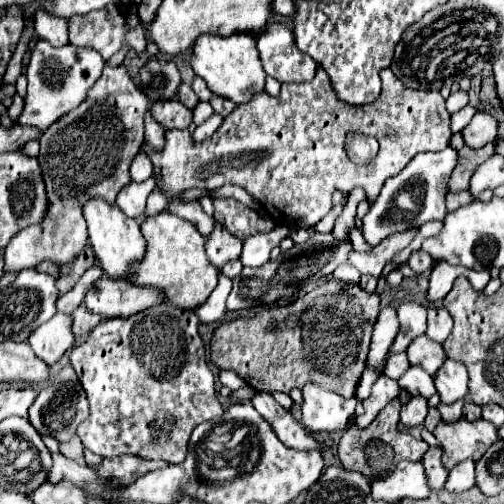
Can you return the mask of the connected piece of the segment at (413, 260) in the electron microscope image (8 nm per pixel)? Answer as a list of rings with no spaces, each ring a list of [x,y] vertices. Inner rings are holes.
[[[415,251],[415,253],[411,253],[411,257],[409,257],[409,261],[407,261],[407,265],[415,271],[415,273],[427,273],[429,269],[431,269],[431,257],[429,255],[425,255],[425,251]]]

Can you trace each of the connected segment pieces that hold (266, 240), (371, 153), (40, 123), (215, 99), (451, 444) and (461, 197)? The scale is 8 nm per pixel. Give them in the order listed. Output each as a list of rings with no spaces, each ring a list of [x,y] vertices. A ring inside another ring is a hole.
[[[277,225],[273,231],[269,233],[257,233],[253,237],[249,237],[243,243],[243,253],[241,253],[241,263],[245,267],[261,267],[263,263],[269,261],[269,253],[271,249],[275,249],[283,237],[289,235],[289,227],[285,225]]]
[[[349,135],[345,147],[347,147],[351,161],[357,165],[369,163],[379,151],[378,141],[367,135]]]
[[[37,41],[31,51],[31,59],[25,73],[27,95],[25,95],[25,107],[23,107],[19,123],[33,125],[45,131],[51,123],[55,123],[59,117],[69,113],[73,107],[77,107],[85,99],[89,87],[93,87],[93,83],[101,77],[103,65],[105,61],[95,49],[73,47],[71,43],[61,49],[55,49],[47,41]]]
[[[213,95],[209,103],[211,103],[211,107],[215,109],[215,113],[217,113],[217,115],[221,115],[221,117],[227,117],[227,115],[233,111],[233,107],[235,107],[235,103],[233,103],[233,101],[223,99],[221,95]]]
[[[461,419],[457,423],[439,423],[435,429],[435,437],[443,449],[443,465],[453,469],[465,459],[481,459],[485,449],[497,443],[497,427],[489,421],[481,419],[477,423],[469,423]]]
[[[469,191],[449,193],[449,195],[447,195],[447,211],[453,213],[453,211],[457,211],[457,209],[469,205],[469,203],[473,203],[473,201],[475,201],[475,199],[473,199],[473,195],[469,195]]]

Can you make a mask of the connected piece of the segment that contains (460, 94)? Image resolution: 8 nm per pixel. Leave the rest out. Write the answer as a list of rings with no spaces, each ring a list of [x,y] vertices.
[[[455,91],[455,93],[449,95],[449,99],[447,99],[447,109],[449,109],[449,113],[459,111],[463,105],[467,105],[467,93],[465,93],[465,91]]]

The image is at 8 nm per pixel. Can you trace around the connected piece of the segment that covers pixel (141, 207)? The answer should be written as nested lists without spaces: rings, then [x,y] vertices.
[[[149,177],[143,183],[129,183],[129,187],[125,187],[123,193],[117,195],[117,207],[121,209],[121,213],[125,213],[127,217],[141,217],[145,211],[145,201],[149,193],[155,189],[155,185],[155,177]]]

